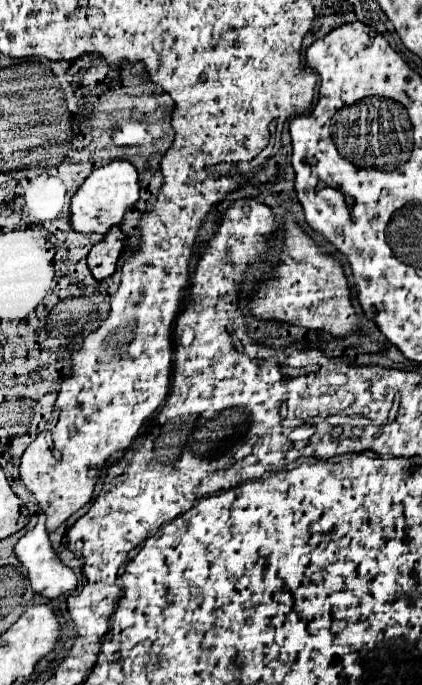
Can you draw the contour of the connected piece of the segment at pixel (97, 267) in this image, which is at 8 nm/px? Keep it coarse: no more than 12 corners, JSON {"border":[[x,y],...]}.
{"border":[[112,228],[90,250],[96,280],[114,274],[126,246],[122,228]]}

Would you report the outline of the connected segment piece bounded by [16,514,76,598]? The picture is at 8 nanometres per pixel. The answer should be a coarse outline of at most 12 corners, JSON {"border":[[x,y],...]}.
{"border":[[46,516],[16,544],[32,588],[46,598],[76,588],[54,552]]}

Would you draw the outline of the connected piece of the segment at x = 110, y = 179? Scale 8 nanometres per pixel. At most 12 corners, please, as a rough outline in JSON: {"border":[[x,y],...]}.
{"border":[[128,160],[94,170],[72,196],[72,228],[106,234],[138,202]]}

